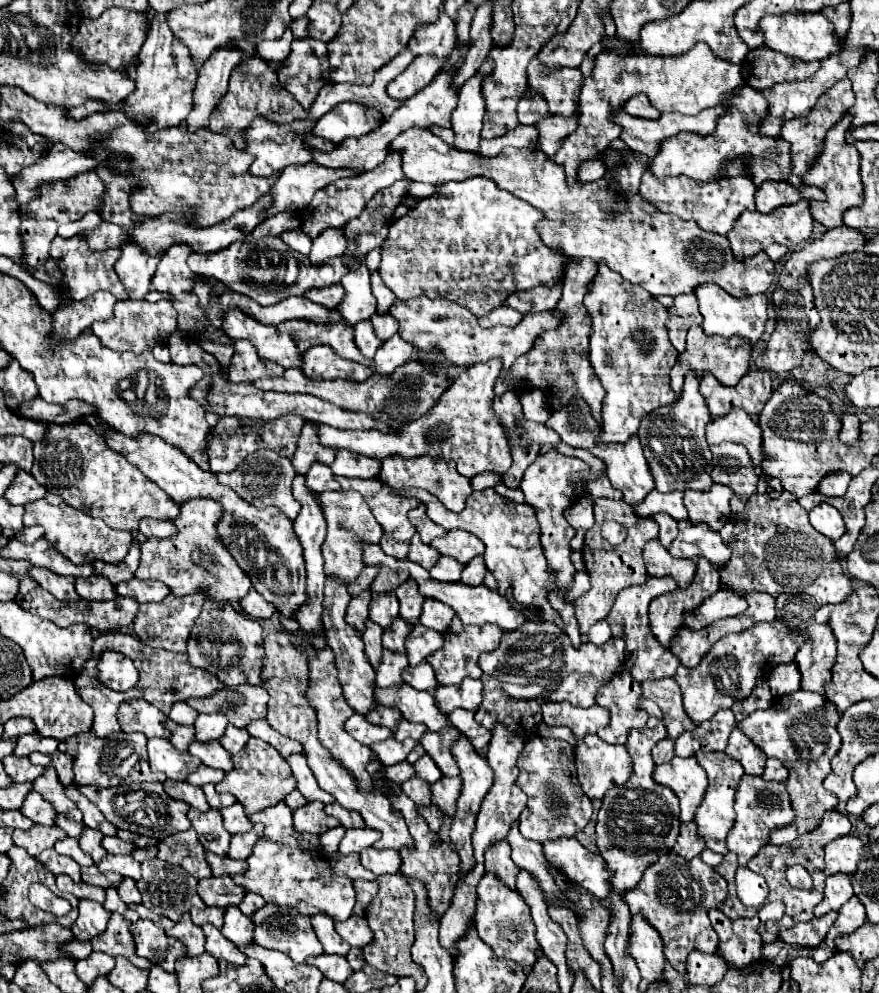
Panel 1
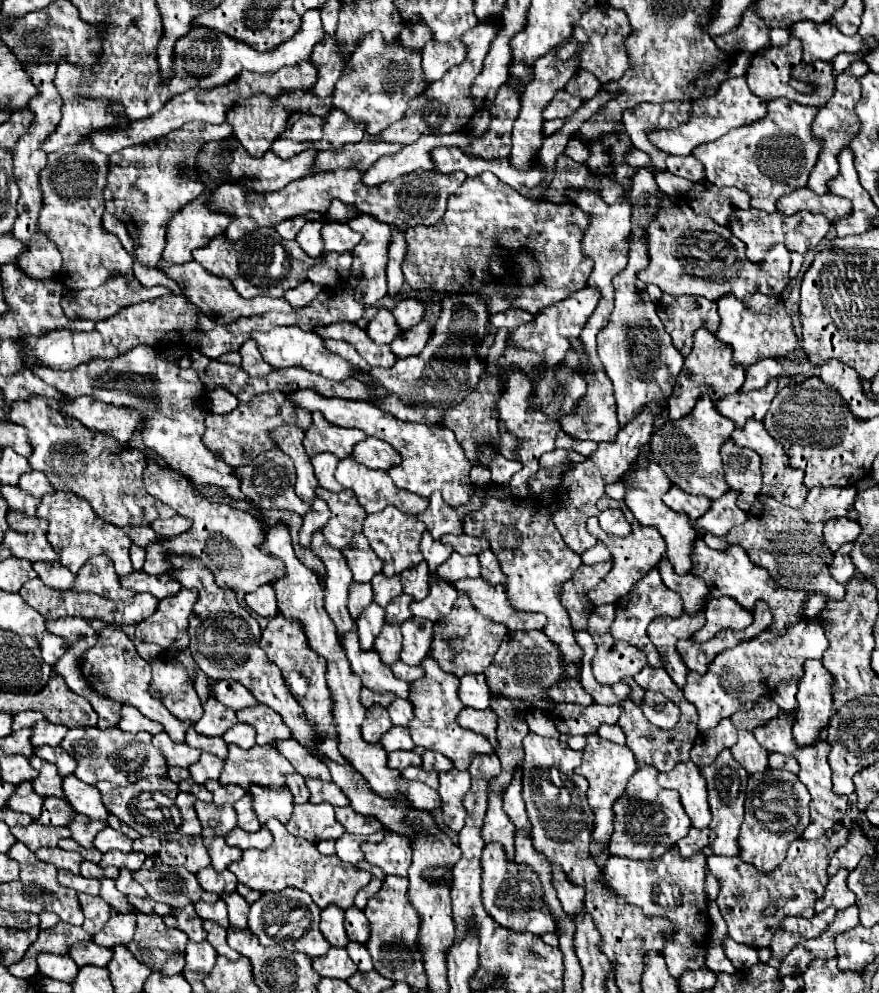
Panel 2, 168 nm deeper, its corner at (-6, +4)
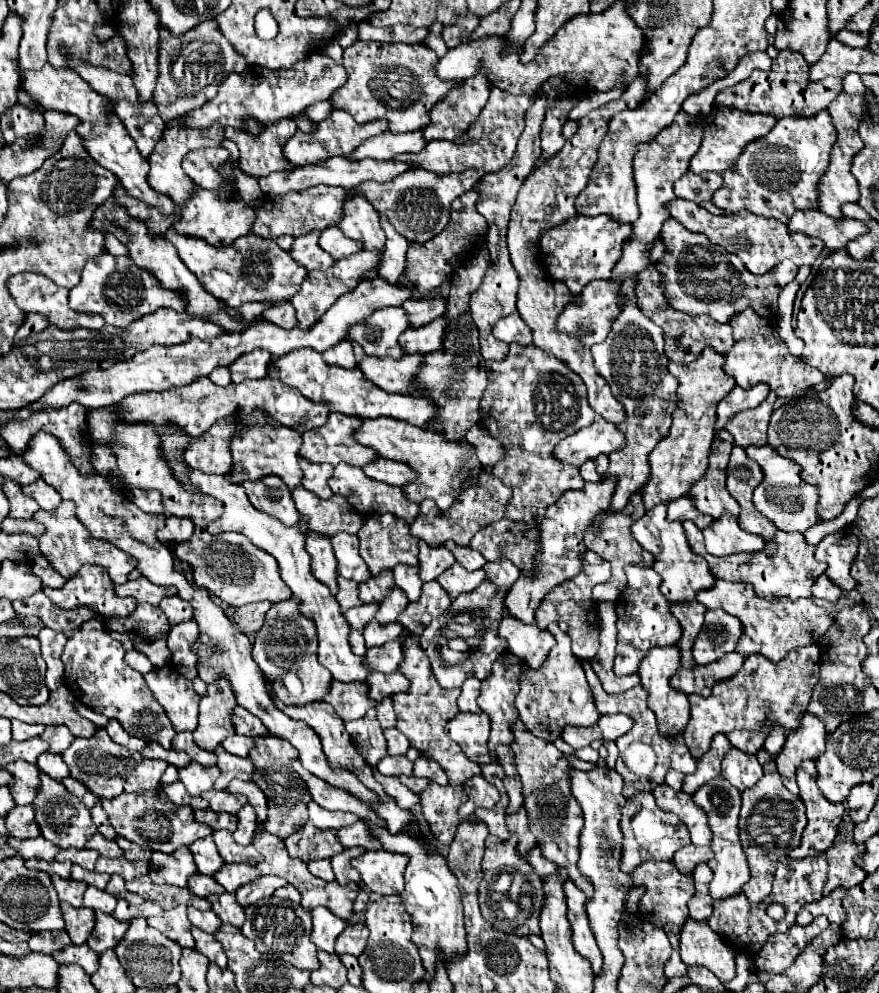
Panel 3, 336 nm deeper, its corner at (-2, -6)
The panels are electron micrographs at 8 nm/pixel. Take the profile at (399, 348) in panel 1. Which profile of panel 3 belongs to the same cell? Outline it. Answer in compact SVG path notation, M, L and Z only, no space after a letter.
M444 317L434 319L428 325L422 325L418 329L406 329L402 333L402 349L406 353L432 353L438 351L444 343L444 333L448 329L448 321Z

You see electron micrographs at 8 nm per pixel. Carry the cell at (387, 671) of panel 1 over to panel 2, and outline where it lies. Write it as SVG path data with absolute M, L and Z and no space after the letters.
M384 625L382 633L378 635L378 641L374 641L374 649L378 651L384 665L392 667L402 653L402 633L400 629L394 629L392 625Z

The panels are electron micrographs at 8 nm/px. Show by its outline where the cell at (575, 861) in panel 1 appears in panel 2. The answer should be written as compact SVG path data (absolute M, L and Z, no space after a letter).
M670 849L658 861L632 861L626 857L610 855L602 867L602 885L614 897L626 899L626 903L640 907L648 917L656 915L668 919L672 923L672 935L666 935L664 941L664 959L672 977L680 977L688 969L702 969L706 963L706 949L708 949L708 933L710 933L710 917L708 917L708 893L706 893L706 857L702 851L694 853L690 859L684 859L676 849Z

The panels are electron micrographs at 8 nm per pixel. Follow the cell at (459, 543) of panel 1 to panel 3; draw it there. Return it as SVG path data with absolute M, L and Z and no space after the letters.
M446 541L444 547L446 547L446 549L456 557L456 561L458 561L464 569L468 569L468 571L482 569L484 563L486 563L486 559L482 557L482 553L470 549L470 547L460 547L460 545L456 545L454 541Z

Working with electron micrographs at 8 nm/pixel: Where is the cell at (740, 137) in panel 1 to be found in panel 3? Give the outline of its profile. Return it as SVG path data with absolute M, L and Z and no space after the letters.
M824 109L814 117L784 117L776 123L768 137L750 143L740 155L734 171L724 177L712 203L726 213L738 213L748 209L752 213L774 217L780 223L788 223L796 211L818 209L818 183L828 169L830 149L836 143L836 129L830 113Z

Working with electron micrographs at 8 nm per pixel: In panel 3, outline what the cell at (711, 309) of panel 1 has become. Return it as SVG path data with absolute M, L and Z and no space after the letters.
M742 311L742 315L736 315L732 319L732 329L734 329L734 347L726 355L724 361L724 373L736 379L736 385L742 389L750 389L758 383L766 383L778 397L790 397L796 391L810 389L818 383L822 383L826 377L820 371L814 371L814 367L806 365L802 359L796 359L788 353L786 343L778 337L776 327L760 317L756 311Z

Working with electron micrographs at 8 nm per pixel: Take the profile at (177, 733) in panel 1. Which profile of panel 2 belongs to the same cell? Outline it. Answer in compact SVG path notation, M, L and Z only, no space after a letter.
M104 627L98 631L100 639L98 643L86 653L84 661L82 661L82 673L88 679L88 683L102 695L112 697L116 701L122 703L130 703L136 709L140 709L142 715L158 721L164 725L164 731L170 735L172 741L184 743L186 731L192 725L190 721L180 721L176 719L162 701L156 701L150 697L148 693L148 683L150 683L150 663L146 659L142 659L134 647L134 643L130 641L130 637L118 629L118 627Z

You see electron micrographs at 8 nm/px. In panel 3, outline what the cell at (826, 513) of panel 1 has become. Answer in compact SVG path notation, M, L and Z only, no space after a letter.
M848 529L826 535L816 545L816 551L814 551L816 559L828 563L826 575L842 591L852 591L856 587L856 581L850 577L850 567L858 553L858 545L860 545L858 537Z

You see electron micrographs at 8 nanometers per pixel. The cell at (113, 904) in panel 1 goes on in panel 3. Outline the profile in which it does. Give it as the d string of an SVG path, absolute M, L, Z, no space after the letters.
M88 887L84 893L84 907L100 909L104 913L112 913L116 907L116 897L108 895L106 891L100 891L96 887Z

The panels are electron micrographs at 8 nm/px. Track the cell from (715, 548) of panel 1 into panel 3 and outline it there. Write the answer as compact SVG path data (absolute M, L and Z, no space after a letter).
M716 579L716 585L710 591L702 591L702 595L698 595L698 603L702 603L706 609L722 609L742 621L744 633L736 651L744 659L750 655L764 655L768 661L778 663L790 651L818 643L834 623L834 617L812 599L798 599L794 603L786 599L760 599L754 595L752 587L724 579Z

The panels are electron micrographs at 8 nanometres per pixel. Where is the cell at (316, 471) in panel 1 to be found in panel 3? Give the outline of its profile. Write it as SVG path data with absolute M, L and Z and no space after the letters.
M300 459L300 467L304 471L304 477L302 477L302 487L316 493L316 495L322 495L322 497L330 497L332 491L328 487L328 477L332 475L332 465L328 463L322 463L322 465L316 465L316 463L310 463L306 459Z

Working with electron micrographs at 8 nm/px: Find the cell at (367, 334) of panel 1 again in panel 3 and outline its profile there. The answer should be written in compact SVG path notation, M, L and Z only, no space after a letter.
M388 307L374 311L366 321L350 327L348 339L356 341L366 355L398 359L404 355L398 337L408 327L406 311L402 307Z

